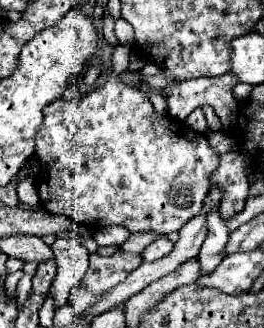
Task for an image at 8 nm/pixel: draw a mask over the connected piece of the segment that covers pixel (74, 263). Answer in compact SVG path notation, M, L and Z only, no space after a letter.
M57 238L51 244L51 250L57 262L57 276L51 286L51 294L55 296L55 304L59 308L67 302L71 288L83 278L89 264L89 252L75 238Z

